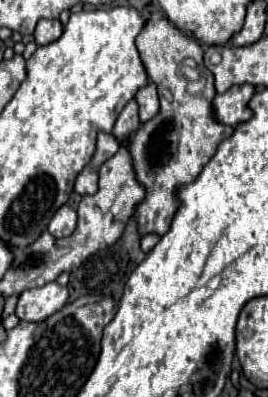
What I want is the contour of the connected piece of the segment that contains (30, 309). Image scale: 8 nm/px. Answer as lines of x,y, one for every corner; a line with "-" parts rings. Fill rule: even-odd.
47,283
43,287
25,289
17,301
17,317
21,321
45,321
67,303
67,287
59,283

